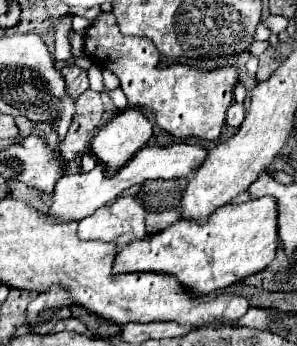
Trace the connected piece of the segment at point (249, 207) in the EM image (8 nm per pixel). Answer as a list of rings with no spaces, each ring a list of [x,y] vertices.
[[[272,197],[216,209],[206,223],[176,221],[156,235],[126,245],[114,263],[116,273],[158,271],[174,275],[186,289],[208,295],[262,271],[278,249],[278,205]]]

